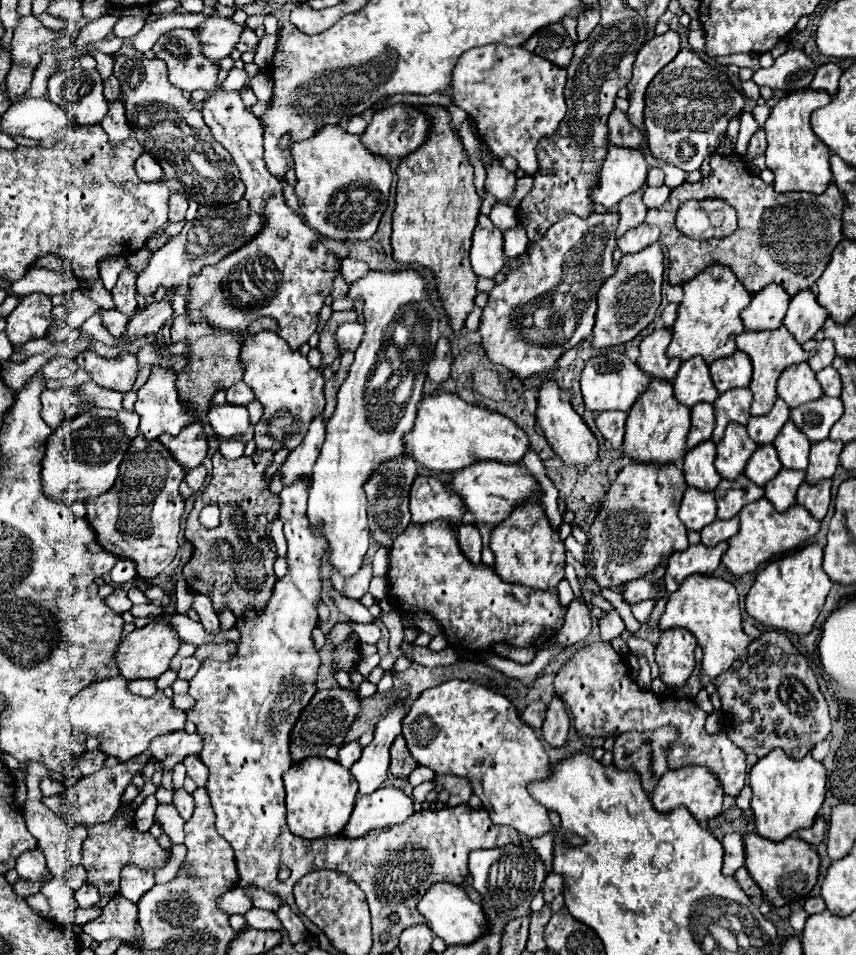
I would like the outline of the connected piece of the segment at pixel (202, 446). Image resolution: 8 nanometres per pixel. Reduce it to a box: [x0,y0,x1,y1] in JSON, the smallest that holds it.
[160,422,208,472]

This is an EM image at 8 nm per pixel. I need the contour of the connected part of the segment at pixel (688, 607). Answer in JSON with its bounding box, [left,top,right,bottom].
[660,574,752,688]

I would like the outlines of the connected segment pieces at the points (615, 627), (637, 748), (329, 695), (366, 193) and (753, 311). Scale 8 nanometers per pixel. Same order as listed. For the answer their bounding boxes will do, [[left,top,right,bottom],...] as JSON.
[[598,610,626,642],[614,726,678,794],[290,690,360,762],[292,126,392,240],[740,284,790,330]]

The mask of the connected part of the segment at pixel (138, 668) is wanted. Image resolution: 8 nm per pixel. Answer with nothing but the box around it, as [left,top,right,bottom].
[116,622,180,680]

